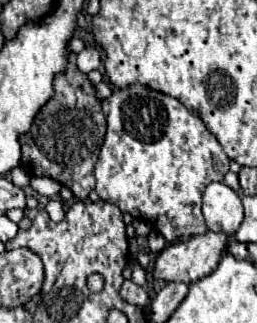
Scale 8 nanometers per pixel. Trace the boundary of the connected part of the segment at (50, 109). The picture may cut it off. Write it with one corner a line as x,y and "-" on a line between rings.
69,52
67,68
53,78
53,98
39,110
29,132
21,136
21,168
29,176
49,176
67,186
77,200
85,200
95,188
93,168
107,132
101,102
95,98
95,86
75,66
75,54

